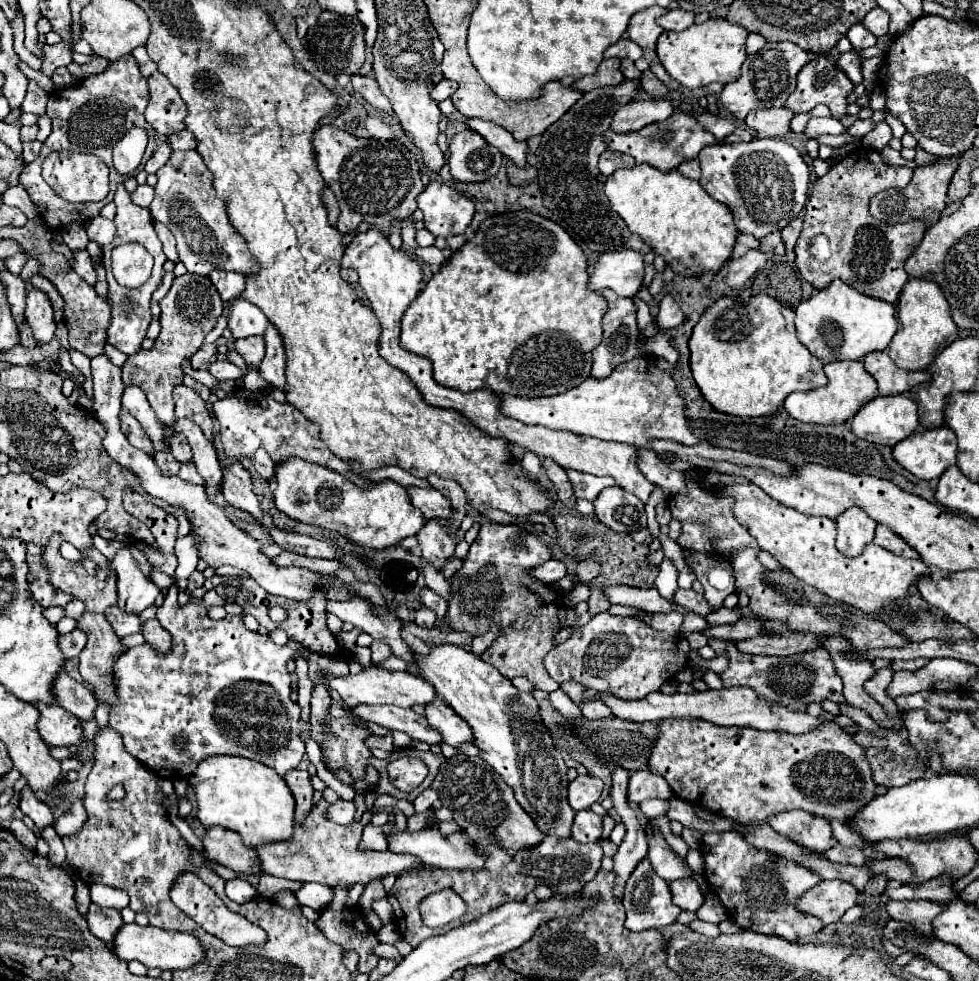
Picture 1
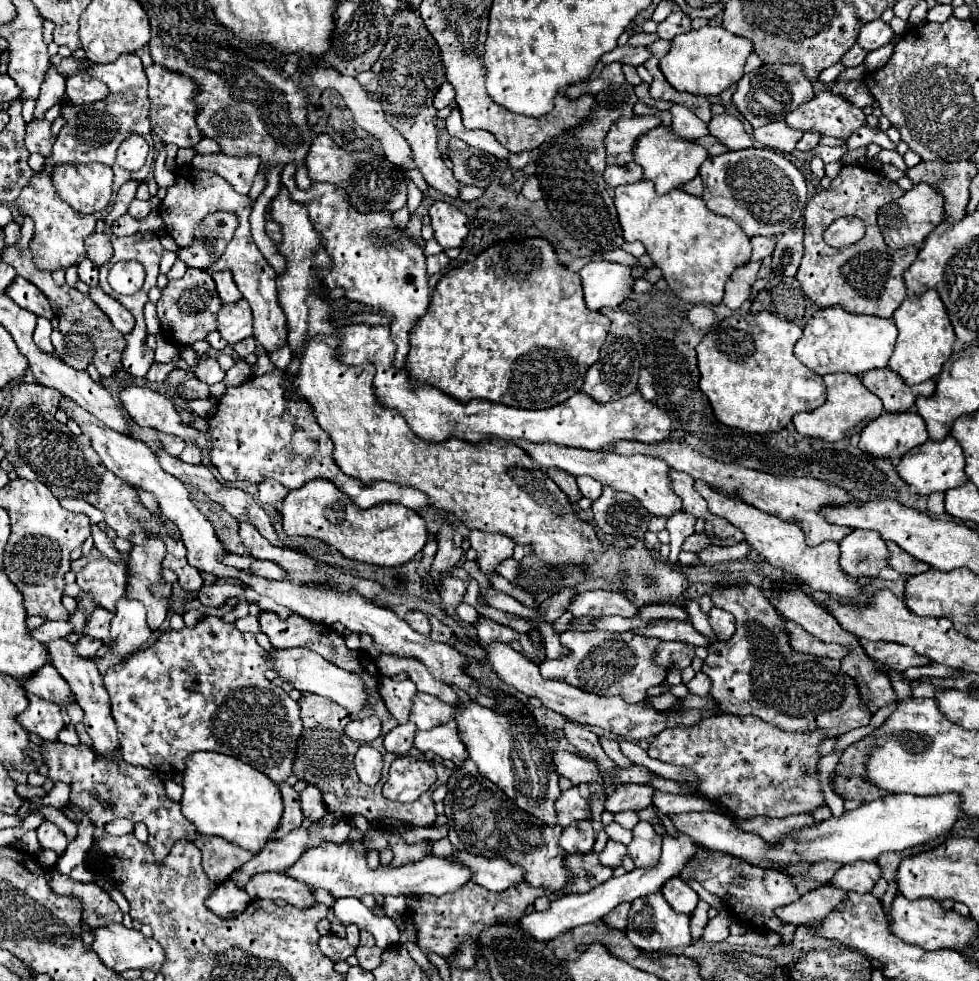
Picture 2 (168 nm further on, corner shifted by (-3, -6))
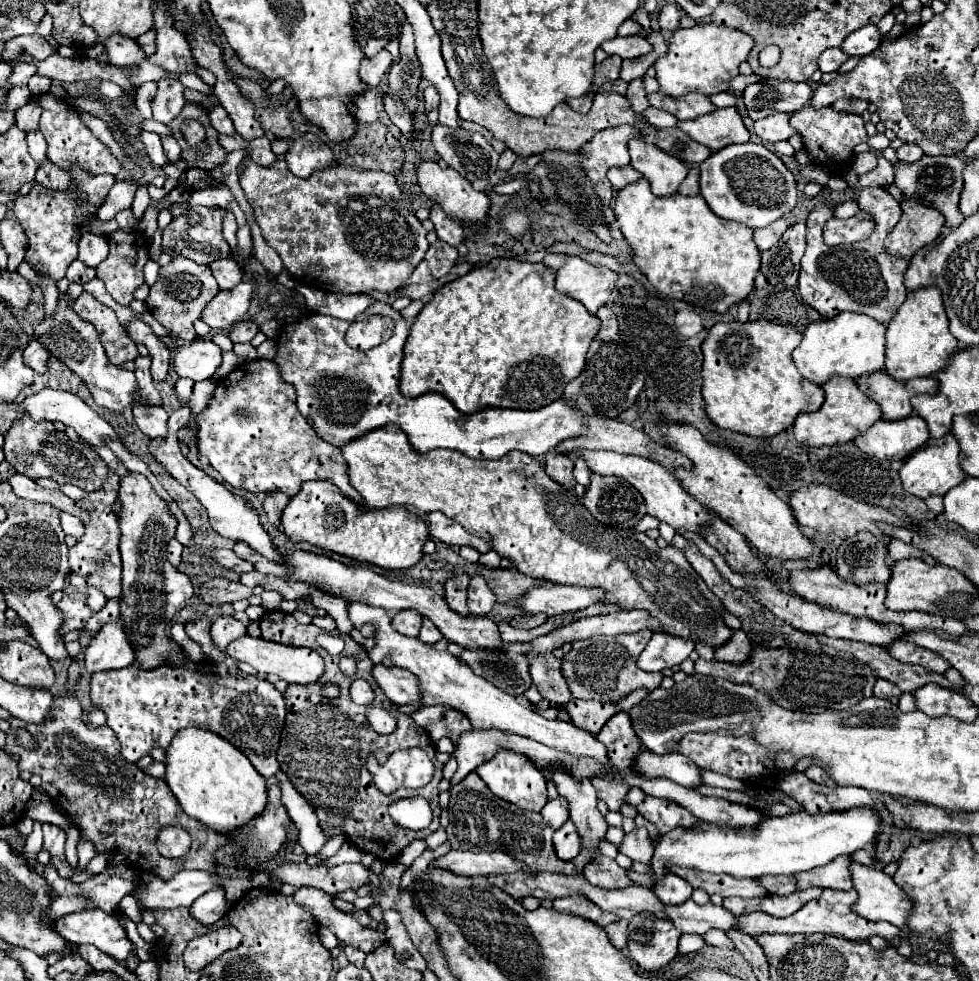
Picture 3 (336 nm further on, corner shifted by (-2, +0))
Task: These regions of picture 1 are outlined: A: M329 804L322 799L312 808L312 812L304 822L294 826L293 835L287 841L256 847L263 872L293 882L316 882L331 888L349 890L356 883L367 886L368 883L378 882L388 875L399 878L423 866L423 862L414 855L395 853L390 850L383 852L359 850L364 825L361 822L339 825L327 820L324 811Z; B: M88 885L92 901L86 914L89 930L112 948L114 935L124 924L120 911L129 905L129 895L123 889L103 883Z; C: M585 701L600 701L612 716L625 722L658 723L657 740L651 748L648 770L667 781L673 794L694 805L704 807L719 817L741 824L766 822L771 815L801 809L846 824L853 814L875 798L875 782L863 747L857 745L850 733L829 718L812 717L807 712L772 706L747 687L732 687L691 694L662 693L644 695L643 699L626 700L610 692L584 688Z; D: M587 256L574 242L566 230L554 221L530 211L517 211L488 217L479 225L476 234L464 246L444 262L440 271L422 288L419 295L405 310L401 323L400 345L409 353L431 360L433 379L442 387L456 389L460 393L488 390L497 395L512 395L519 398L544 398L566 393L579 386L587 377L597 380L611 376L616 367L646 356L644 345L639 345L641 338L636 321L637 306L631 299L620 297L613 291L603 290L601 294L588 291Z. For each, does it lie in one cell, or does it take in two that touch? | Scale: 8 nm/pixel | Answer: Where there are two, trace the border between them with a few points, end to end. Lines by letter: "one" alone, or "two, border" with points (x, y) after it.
A: one
B: two, border (92, 902), (101, 906), (116, 908), (119, 911)
C: two, border (826, 720), (799, 733), (725, 726), (687, 718), (657, 722)
D: two, border (601, 294), (606, 301), (607, 310), (601, 320), (601, 337), (591, 352), (590, 375)

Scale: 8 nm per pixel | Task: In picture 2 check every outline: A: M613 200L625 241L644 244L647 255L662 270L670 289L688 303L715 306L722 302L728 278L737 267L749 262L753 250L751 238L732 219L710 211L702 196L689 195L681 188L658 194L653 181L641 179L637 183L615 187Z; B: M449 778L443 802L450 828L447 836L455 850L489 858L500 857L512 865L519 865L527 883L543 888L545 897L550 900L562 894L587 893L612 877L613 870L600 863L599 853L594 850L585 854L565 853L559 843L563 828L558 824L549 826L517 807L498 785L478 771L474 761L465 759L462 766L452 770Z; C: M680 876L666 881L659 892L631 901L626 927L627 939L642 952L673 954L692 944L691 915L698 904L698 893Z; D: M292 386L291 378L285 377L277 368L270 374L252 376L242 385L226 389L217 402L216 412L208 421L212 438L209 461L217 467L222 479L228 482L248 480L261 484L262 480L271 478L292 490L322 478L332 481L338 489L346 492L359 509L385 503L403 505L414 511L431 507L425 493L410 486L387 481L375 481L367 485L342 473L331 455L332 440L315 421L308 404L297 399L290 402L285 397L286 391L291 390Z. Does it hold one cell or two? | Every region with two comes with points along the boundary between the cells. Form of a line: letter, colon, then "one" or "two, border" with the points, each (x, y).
A: one
B: two, border (565, 853), (563, 855), (563, 863), (567, 870), (567, 878), (561, 890), (562, 893)
C: two, border (660, 891), (663, 898), (672, 908), (678, 912), (690, 915)
D: one

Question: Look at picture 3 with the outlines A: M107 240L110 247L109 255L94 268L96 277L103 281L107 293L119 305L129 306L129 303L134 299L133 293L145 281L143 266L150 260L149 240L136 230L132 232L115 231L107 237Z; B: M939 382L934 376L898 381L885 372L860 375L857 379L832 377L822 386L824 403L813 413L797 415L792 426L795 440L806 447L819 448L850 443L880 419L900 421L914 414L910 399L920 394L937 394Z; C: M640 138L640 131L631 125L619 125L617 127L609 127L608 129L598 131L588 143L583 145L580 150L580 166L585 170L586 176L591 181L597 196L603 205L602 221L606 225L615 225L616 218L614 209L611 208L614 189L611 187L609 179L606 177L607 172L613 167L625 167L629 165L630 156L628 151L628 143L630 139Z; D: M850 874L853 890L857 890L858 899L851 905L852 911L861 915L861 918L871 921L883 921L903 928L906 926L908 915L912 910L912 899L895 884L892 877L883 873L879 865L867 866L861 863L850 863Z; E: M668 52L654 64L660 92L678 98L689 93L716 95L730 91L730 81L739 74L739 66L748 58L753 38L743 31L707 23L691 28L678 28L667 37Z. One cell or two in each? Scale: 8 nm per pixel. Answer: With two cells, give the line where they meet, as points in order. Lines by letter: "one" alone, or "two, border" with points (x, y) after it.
A: one
B: two, border (854, 379), (856, 386), (880, 409), (882, 417)
C: one
D: one
E: one

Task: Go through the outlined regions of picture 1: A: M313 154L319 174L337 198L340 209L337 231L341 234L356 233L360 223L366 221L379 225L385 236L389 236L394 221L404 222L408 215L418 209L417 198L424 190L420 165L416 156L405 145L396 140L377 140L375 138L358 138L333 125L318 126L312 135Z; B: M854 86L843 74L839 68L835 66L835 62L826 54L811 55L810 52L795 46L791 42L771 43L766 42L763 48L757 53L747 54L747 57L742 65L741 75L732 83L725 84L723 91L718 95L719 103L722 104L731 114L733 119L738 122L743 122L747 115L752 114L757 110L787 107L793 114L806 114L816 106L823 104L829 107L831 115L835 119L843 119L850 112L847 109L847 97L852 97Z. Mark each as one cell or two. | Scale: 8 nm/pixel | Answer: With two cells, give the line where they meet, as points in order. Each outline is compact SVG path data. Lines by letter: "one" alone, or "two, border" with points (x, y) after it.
A: one
B: two, border (813, 55), (797, 74), (794, 89), (786, 98), (784, 105)

